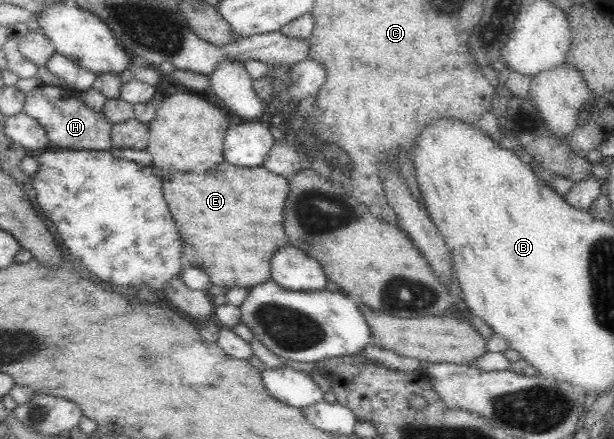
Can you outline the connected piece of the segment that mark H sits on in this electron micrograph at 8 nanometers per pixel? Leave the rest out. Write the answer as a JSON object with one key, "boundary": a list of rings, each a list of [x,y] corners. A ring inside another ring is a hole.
{"boundary":[[[41,84],[25,92],[24,114],[34,118],[44,127],[48,142],[60,148],[111,149],[112,123],[102,112],[94,112],[80,98],[64,92],[63,85]]]}

